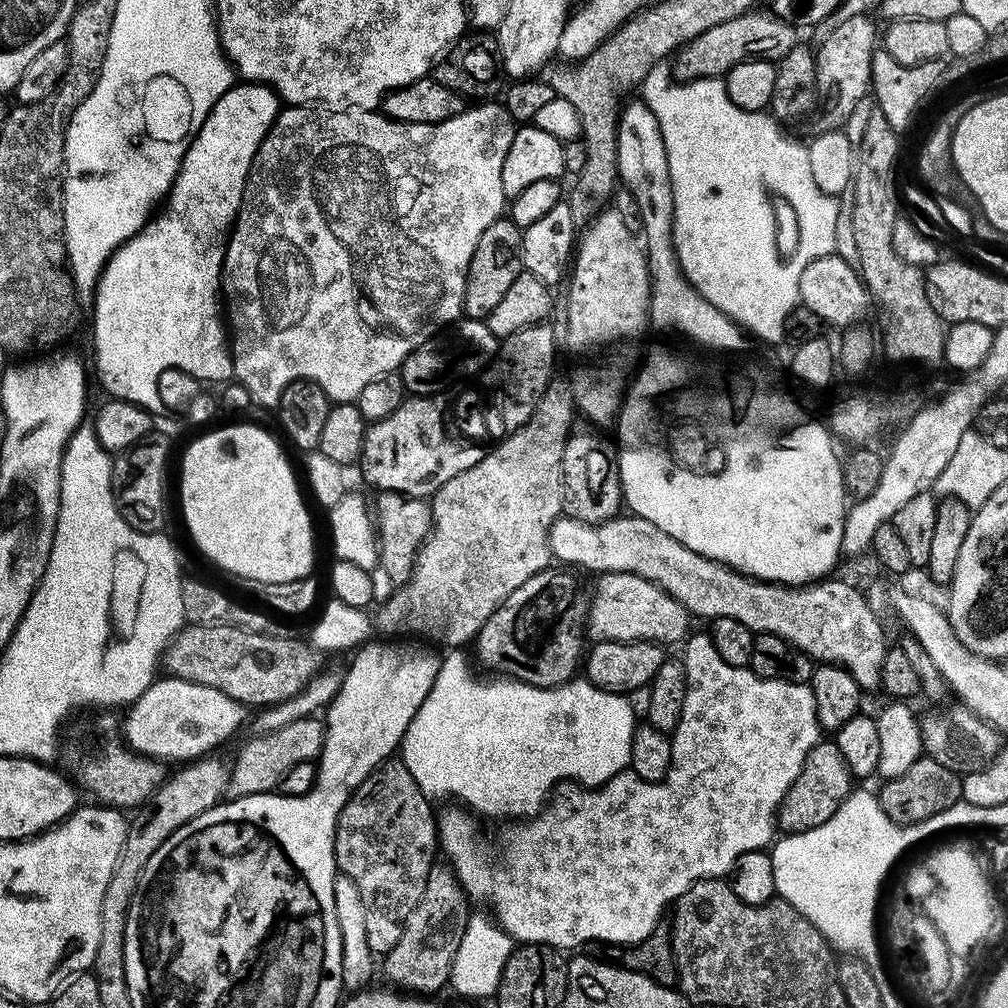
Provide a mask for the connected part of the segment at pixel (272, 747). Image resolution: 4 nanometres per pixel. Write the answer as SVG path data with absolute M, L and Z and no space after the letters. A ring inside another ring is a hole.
M307 716L272 732L260 732L240 748L236 761L230 764L230 792L233 797L256 796L259 792L279 789L286 774L302 762L313 762L324 748L325 721Z

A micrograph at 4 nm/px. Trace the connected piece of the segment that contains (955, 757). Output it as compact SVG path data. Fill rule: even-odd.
M960 702L945 712L932 712L921 719L920 732L923 751L934 762L959 774L967 774L983 768L989 760L994 759L1002 747L1001 733L987 721L980 719Z

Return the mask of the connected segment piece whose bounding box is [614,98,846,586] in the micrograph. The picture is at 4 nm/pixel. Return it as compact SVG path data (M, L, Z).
M636 98L623 105L620 110L620 120L616 124L616 137L618 138L618 180L622 185L622 188L629 191L630 194L634 196L635 202L638 202L639 213L642 214L642 226L644 227L642 233L642 247L648 257L648 277L652 279L652 306L650 309L650 328L651 331L656 331L660 335L660 341L653 346L648 352L648 357L644 360L644 365L640 368L640 373L636 376L636 381L629 383L627 385L626 391L624 393L624 399L620 405L620 415L618 417L618 423L615 425L614 433L620 439L620 456L618 455L618 467L620 470L620 485L624 488L624 499L626 501L627 507L635 515L646 518L650 522L654 522L654 526L658 526L658 530L662 530L666 534L670 534L670 538L678 538L678 542L682 542L686 546L690 546L690 550L694 550L698 554L702 554L706 558L711 560L716 560L720 564L727 564L729 568L736 569L737 572L741 572L744 576L750 576L754 580L766 580L770 584L783 584L785 586L807 586L810 584L815 584L827 577L828 572L836 564L836 559L841 559L842 549L844 547L844 518L846 515L846 489L844 486L844 469L842 467L841 457L838 455L836 457L836 448L832 445L834 443L834 436L831 431L822 423L819 424L816 420L811 420L786 393L780 392L778 385L772 381L772 376L768 373L768 368L755 356L754 353L748 349L748 343L750 343L749 337L745 335L741 329L737 328L732 321L727 320L725 316L720 313L714 306L710 306L710 302L706 302L706 298L702 298L697 294L695 288L693 288L689 280L685 280L684 272L680 269L680 263L676 257L676 251L674 250L674 238L672 237L672 222L674 220L674 192L672 190L672 183L670 182L670 166L668 165L668 159L666 158L666 142L662 138L662 130L658 126L658 120L654 118L652 111L645 106L643 99Z

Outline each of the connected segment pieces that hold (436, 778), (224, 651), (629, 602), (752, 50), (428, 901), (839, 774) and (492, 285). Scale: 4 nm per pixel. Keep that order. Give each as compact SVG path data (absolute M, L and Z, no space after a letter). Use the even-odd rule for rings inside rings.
M452 650L447 653L448 657L445 655L441 659L438 678L434 678L434 686L422 702L422 706L414 714L404 739L400 741L398 752L399 755L404 755L401 756L402 762L410 770L410 774L414 774L414 782L418 782L418 786L423 790L425 796L439 802L439 800L446 799L448 795L452 795L456 799L453 801L467 806L477 817L531 818L544 807L557 786L571 782L585 788L599 788L600 785L605 784L607 780L614 778L631 765L632 735L638 727L638 719L636 720L635 714L632 713L632 704L628 701L631 699L627 695L596 688L587 678L573 678L568 683L560 685L559 688L535 688L532 684L523 684L522 681L511 678L472 680L472 672L468 669L467 662L464 661L464 654L463 651Z
M188 624L168 641L162 668L169 677L222 690L222 694L245 706L281 704L321 675L321 653L304 644L283 640L280 634L247 632L225 624Z
M606 572L599 580L600 593L591 597L586 625L587 635L593 641L650 640L654 644L669 646L679 645L689 635L690 613L657 584L629 572Z
M753 10L745 12L743 16L738 18L730 18L730 22L722 22L718 26L710 26L710 30L702 30L702 34L698 34L698 38L689 40L675 53L676 72L674 68L674 76L677 81L687 82L689 80L710 80L713 78L723 78L727 76L734 66L738 66L747 60L771 60L779 62L786 54L790 52L794 45L798 42L798 36L792 29L793 25L785 20L782 16L777 16L771 11Z
M444 862L433 863L430 878L426 878L426 890L422 890L418 906L414 906L410 918L406 918L402 938L398 938L394 950L383 957L382 976L384 972L392 983L389 985L408 994L436 994L432 992L451 981L454 954L458 954L462 934L468 925L468 904L470 897L451 867Z
M821 739L819 744L810 750L804 768L780 804L778 828L781 833L805 832L814 830L814 826L822 826L836 813L838 806L854 791L854 777L842 758L842 752L831 739Z
M510 218L495 220L478 238L478 250L474 250L474 258L470 258L468 277L466 278L466 294L464 295L465 317L474 320L484 320L498 302L510 290L514 278L522 271L524 260L522 259L523 231Z

